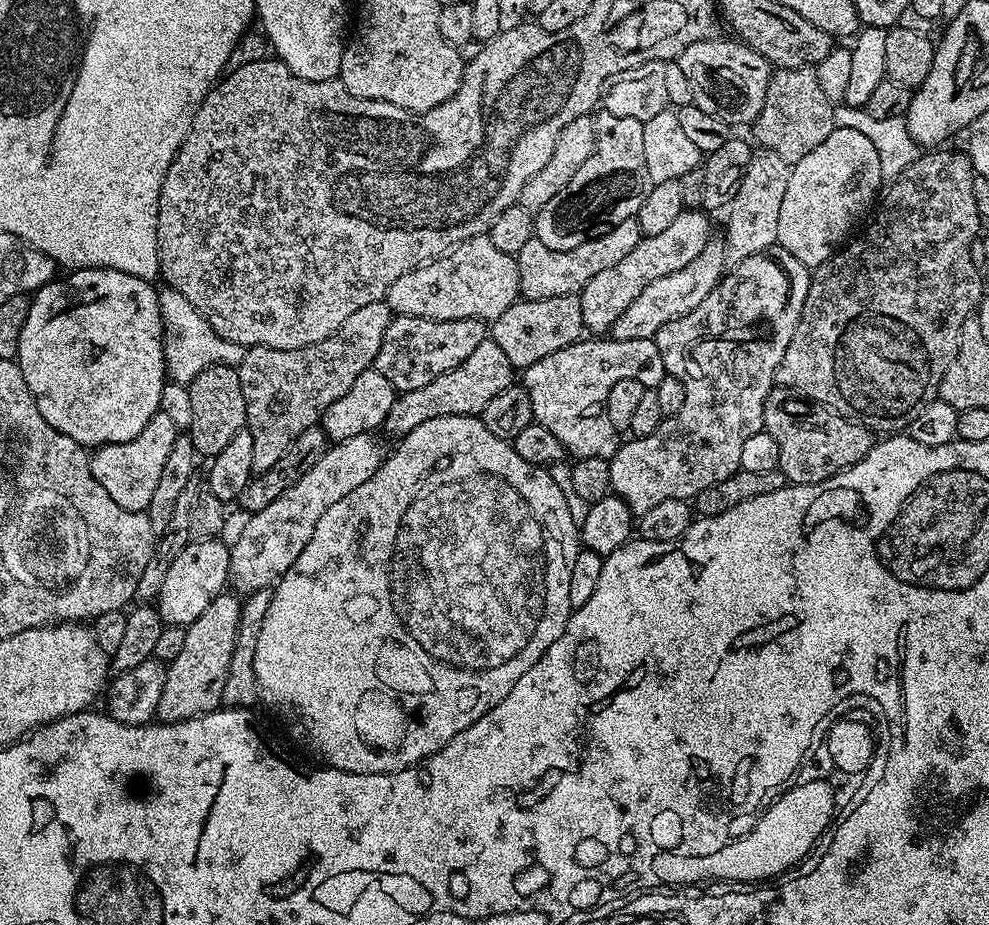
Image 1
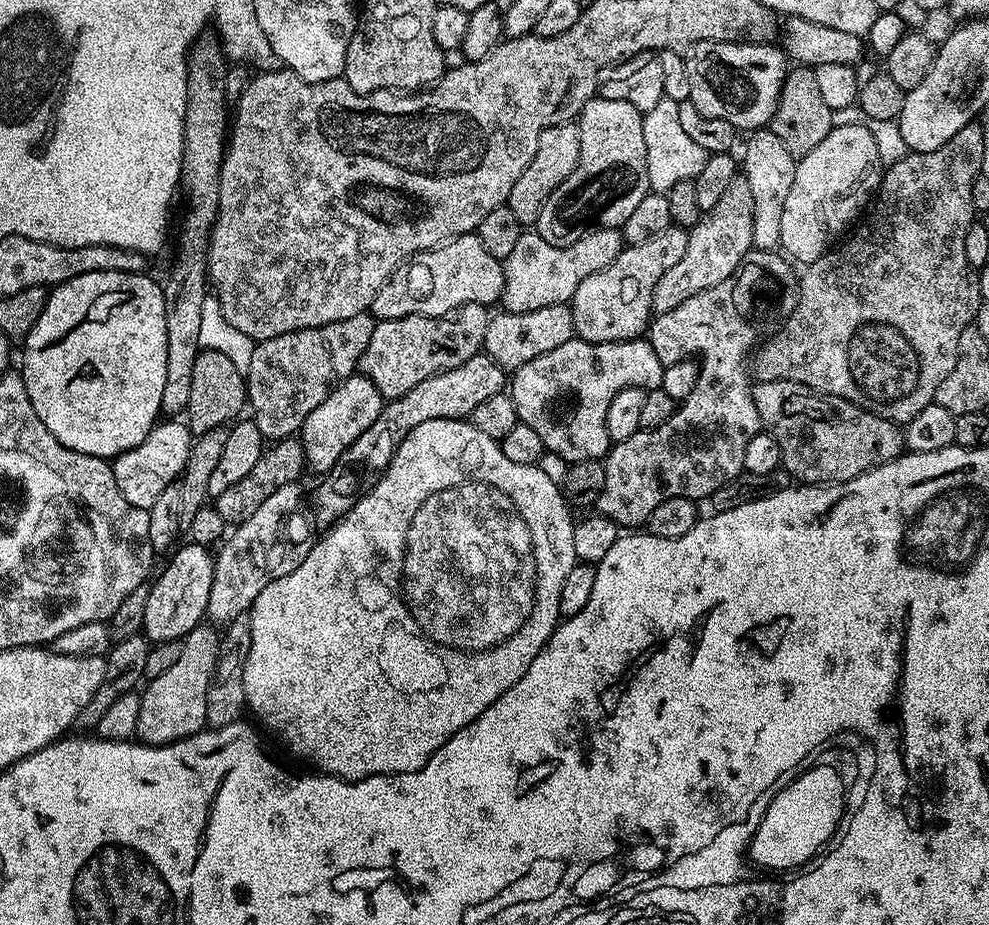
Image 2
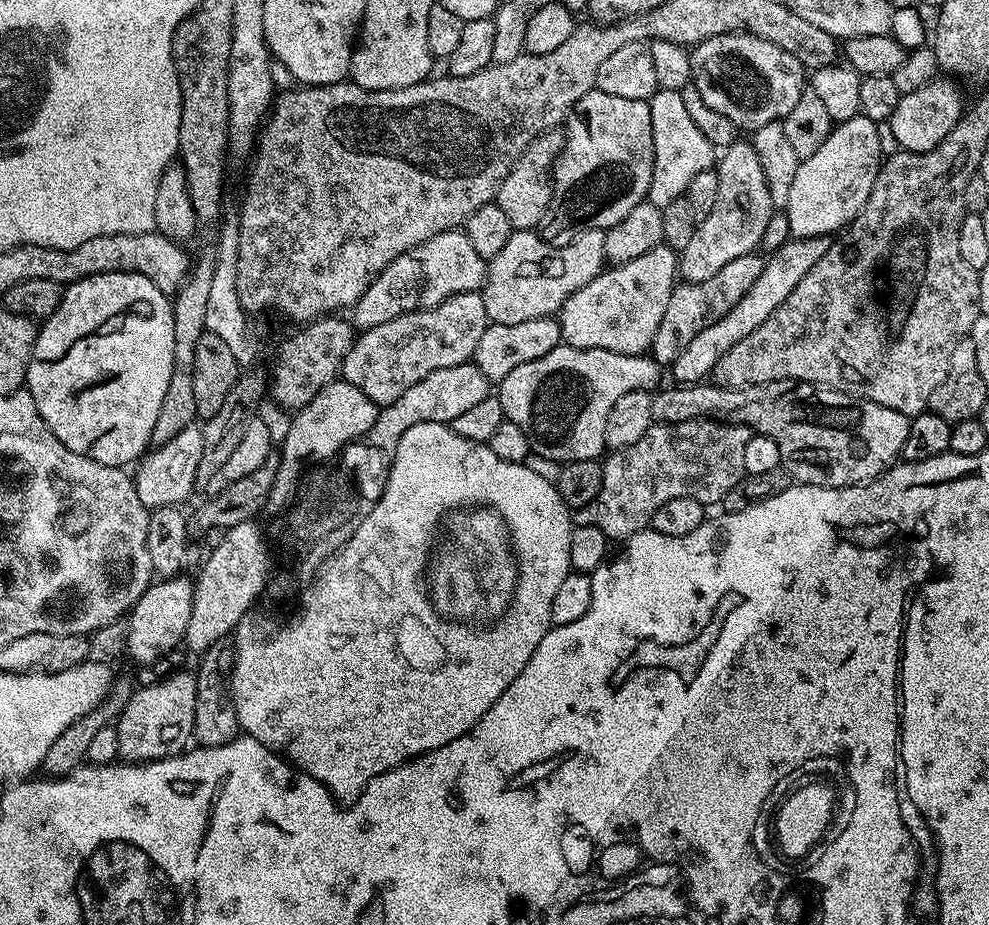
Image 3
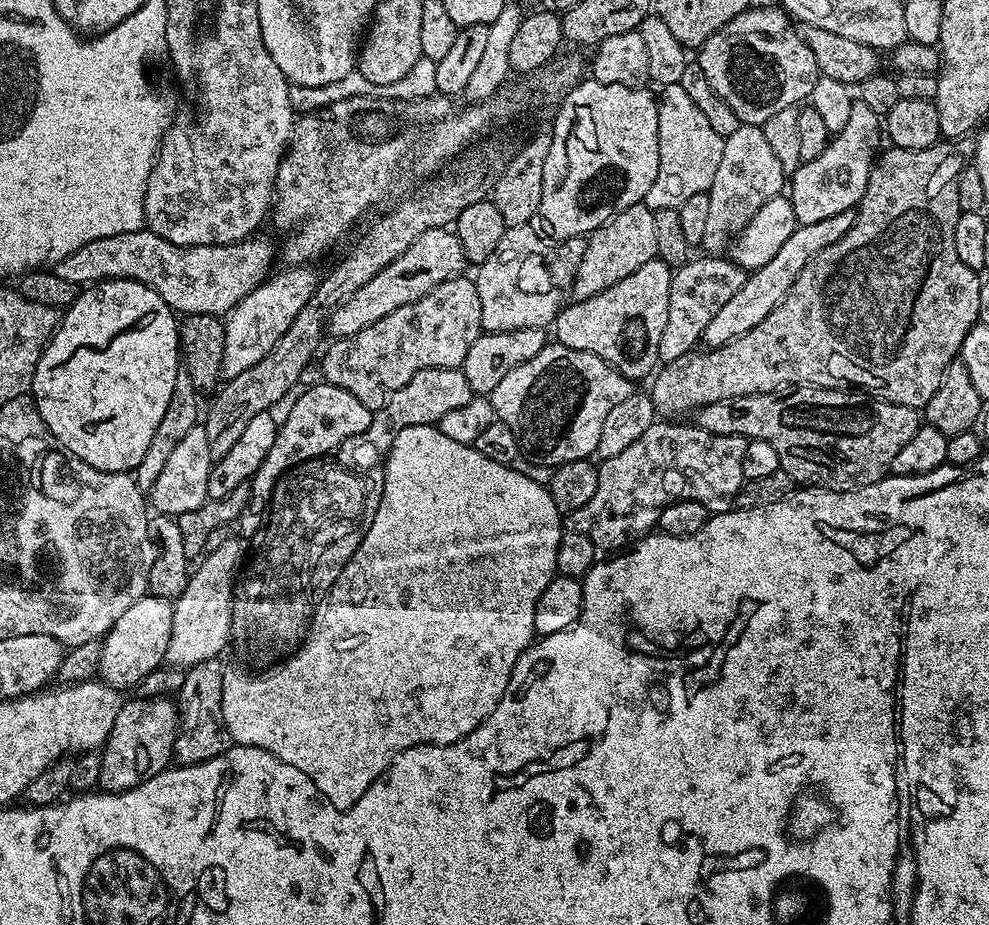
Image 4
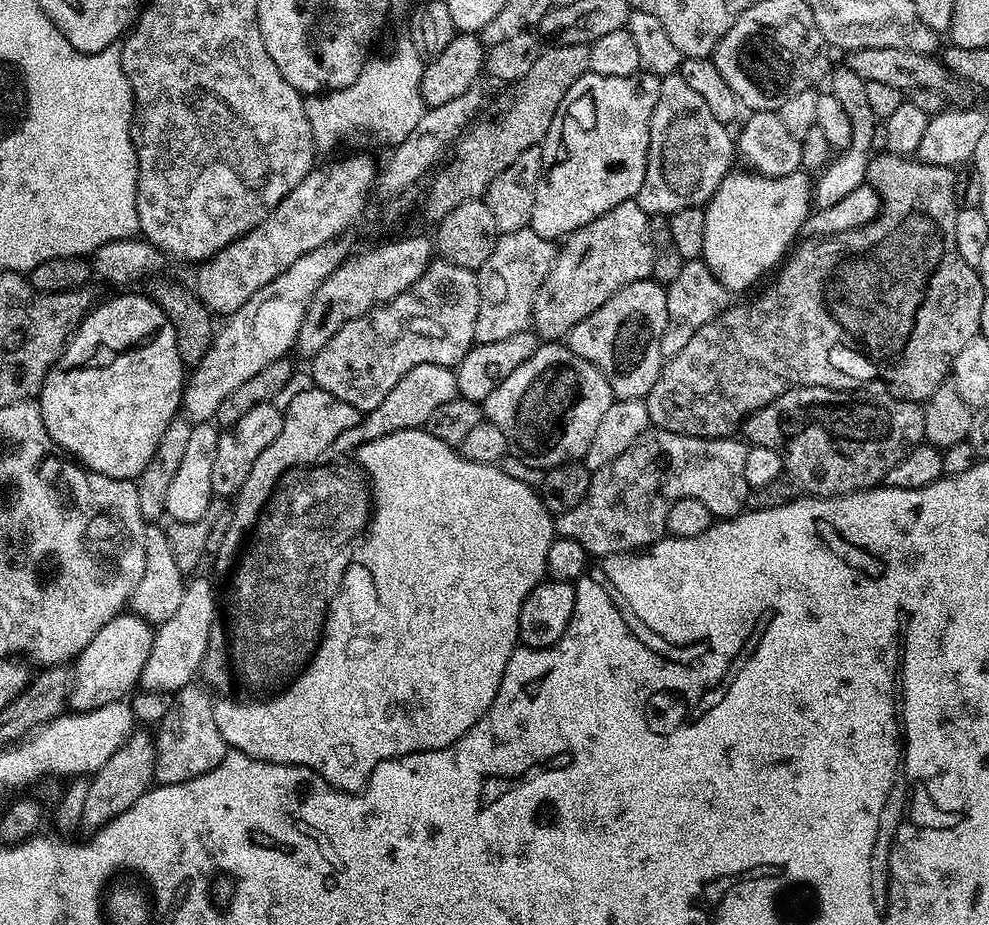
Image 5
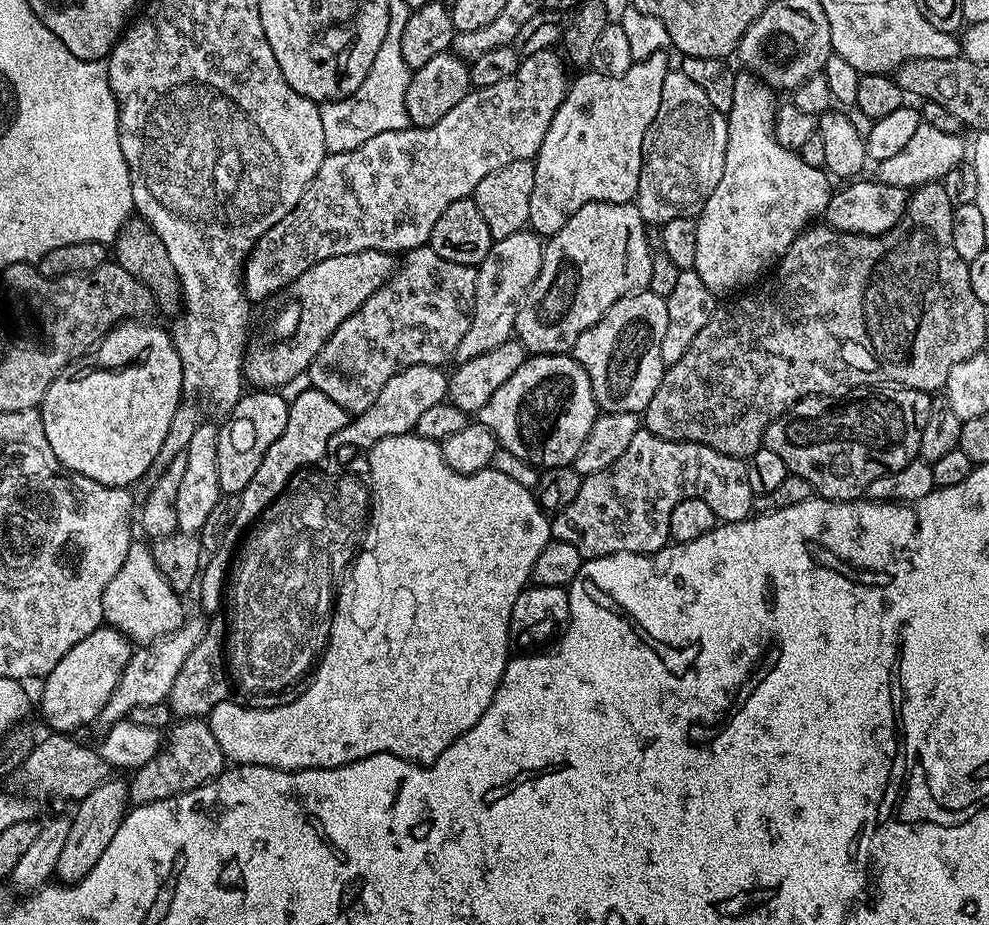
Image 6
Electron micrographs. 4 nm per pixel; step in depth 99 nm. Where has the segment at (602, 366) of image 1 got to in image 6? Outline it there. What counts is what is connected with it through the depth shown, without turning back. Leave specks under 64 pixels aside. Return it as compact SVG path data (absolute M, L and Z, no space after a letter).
M570 354L563 356L529 355L510 379L502 382L498 390L494 390L494 398L482 406L478 413L479 423L485 424L496 436L496 443L504 448L516 460L525 460L528 464L537 464L537 469L567 468L573 463L582 450L582 442L586 442L586 434L590 434L590 426L594 426L598 415L594 390L590 386L590 378L586 370Z

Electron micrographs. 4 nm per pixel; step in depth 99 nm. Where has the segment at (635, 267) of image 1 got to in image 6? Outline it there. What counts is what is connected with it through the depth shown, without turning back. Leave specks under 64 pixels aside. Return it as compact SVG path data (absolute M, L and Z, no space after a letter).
M650 291L618 298L590 330L582 330L570 355L584 367L601 413L643 413L664 377L662 338L666 334L666 299Z

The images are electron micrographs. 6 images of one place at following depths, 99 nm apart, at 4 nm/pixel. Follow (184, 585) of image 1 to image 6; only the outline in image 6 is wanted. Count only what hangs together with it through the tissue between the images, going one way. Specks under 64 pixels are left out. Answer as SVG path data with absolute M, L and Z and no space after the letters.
M101 626L95 628L78 646L72 647L66 655L50 670L48 676L43 677L44 689L40 692L40 712L43 723L56 734L72 734L75 728L95 721L100 715L102 706L110 702L110 694L114 694L114 686L118 686L118 678L122 678L122 670L126 670L126 662L130 662L134 645L128 637L123 636L116 628Z

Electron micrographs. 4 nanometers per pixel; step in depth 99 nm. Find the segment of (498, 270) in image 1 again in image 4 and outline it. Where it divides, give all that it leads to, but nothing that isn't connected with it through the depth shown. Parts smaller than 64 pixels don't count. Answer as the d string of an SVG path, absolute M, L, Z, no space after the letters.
M451 227L426 230L410 247L390 266L386 266L370 282L354 294L343 304L337 306L328 316L326 332L332 338L347 338L357 336L366 326L378 322L378 318L386 318L386 314L394 314L402 306L410 302L418 302L434 286L438 286L443 280L449 280L451 276L459 276L465 271L466 261L462 244L458 242L455 231Z

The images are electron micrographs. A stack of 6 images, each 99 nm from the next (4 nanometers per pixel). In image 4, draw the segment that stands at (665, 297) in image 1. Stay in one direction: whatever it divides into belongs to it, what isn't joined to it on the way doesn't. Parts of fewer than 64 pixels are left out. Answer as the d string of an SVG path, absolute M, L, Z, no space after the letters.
M741 124L734 134L724 137L724 149L722 150L722 162L718 162L718 170L714 174L714 182L708 187L707 194L710 198L710 214L706 221L706 235L701 247L710 254L718 254L731 243L732 237L740 232L750 218L769 200L781 195L786 188L786 173L782 162L774 155L774 149L770 142L766 142L766 134L763 127L758 124Z

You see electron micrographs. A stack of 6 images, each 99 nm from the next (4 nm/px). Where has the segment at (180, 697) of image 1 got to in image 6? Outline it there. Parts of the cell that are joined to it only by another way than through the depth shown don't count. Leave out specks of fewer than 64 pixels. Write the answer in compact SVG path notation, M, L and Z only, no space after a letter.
M110 778L102 782L102 786L94 786L94 790L90 790L90 794L86 794L86 798L82 798L75 805L76 813L72 812L70 816L70 834L63 844L54 873L57 881L74 884L90 874L90 870L94 870L95 863L98 858L102 858L106 846L110 846L114 834L118 834L118 826L129 811L128 783L127 779Z

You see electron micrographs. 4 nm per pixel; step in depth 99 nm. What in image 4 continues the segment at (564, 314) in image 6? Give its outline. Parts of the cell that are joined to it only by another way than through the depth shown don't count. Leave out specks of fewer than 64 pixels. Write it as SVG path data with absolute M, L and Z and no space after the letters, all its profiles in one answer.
M643 202L617 212L615 216L587 237L586 250L579 253L580 265L576 268L576 277L571 277L570 292L576 300L585 300L634 274L638 266L657 259L658 241L654 226L654 211Z

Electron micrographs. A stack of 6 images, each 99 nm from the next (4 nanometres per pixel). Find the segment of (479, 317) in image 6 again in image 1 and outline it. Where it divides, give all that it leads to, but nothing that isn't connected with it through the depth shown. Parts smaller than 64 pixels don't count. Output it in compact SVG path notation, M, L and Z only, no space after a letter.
M633 218L611 225L592 239L582 242L582 246L574 246L570 250L550 250L546 242L533 238L515 255L521 297L525 300L541 300L579 293L586 282L594 278L594 274L602 274L602 270L618 266L618 262L622 262L622 258L626 258L626 254L630 254L630 250L638 246L641 235L640 223Z

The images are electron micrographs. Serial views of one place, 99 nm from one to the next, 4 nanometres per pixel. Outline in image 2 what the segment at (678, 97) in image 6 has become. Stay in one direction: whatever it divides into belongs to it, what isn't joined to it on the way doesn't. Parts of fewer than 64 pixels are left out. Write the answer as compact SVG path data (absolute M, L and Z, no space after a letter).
M662 99L658 106L643 113L644 125L642 132L646 138L646 170L648 171L648 186L653 192L666 194L678 182L695 181L697 174L706 166L710 153L702 150L698 142L686 134L679 117L680 104L670 99Z

